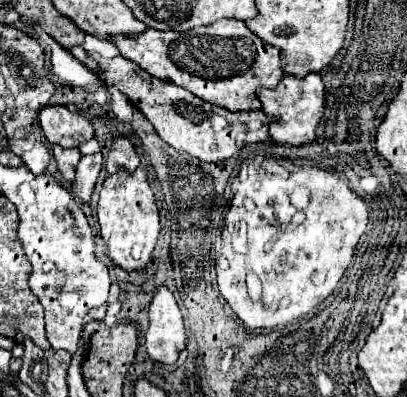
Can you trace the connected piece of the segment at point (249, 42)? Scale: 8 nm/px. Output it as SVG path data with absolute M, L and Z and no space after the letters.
M217 20L191 32L159 32L147 30L139 36L115 36L111 44L121 56L139 64L151 76L173 82L201 100L223 106L231 112L259 110L257 88L275 88L285 76L279 64L279 50L271 44L263 46L241 20Z

